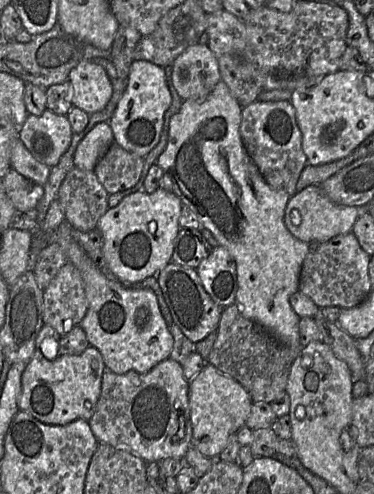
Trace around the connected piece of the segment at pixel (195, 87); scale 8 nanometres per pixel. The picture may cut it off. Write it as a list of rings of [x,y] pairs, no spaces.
[[[196,43],[172,63],[172,83],[183,100],[204,100],[221,80],[218,61],[208,47]]]

